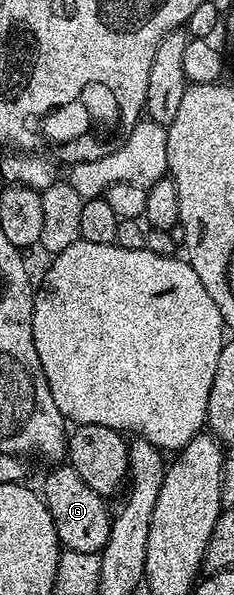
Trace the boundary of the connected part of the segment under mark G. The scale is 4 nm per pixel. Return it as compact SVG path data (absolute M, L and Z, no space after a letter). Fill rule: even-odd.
M56 466L44 480L42 499L48 508L50 518L54 522L54 530L58 534L61 545L67 550L79 552L101 553L110 538L112 516L106 505L105 497L99 496L70 466Z

